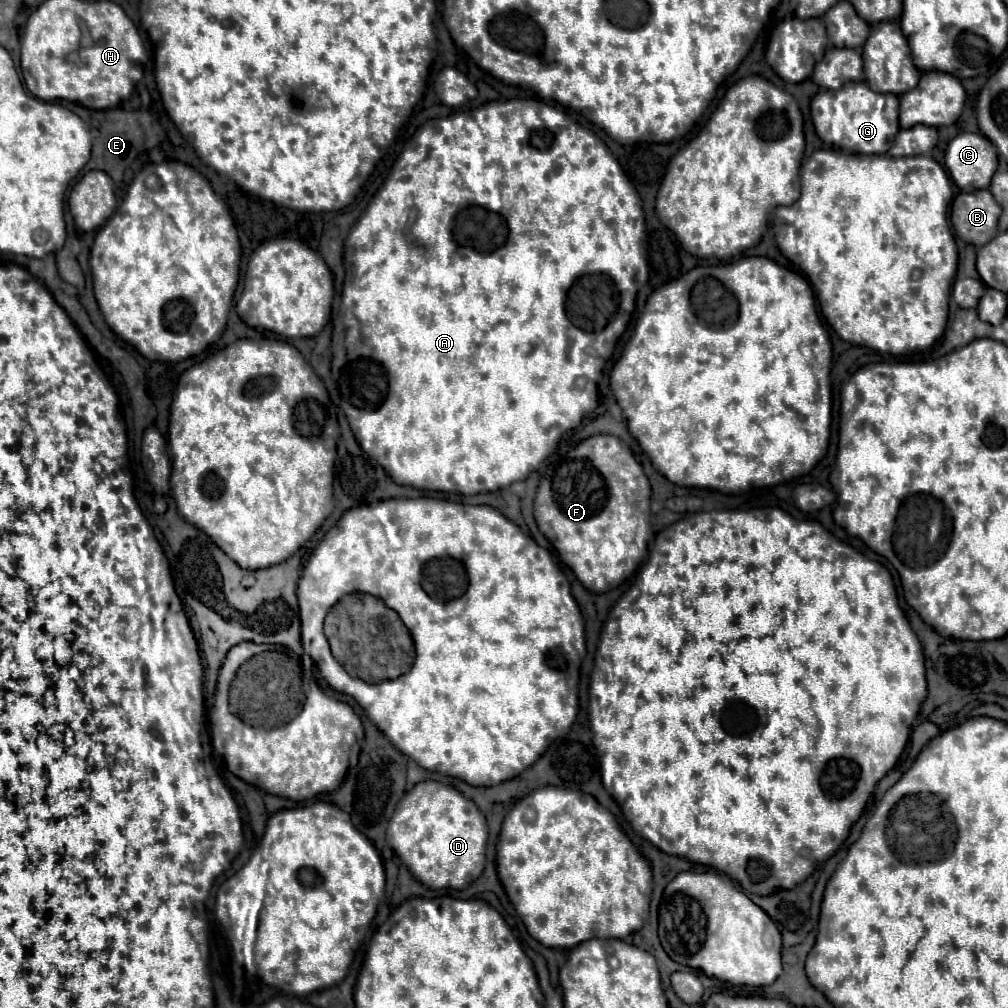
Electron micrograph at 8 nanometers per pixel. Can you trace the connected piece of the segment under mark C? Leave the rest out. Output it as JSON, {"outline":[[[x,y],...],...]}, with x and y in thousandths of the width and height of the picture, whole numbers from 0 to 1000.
{"outline":[[[954,131],[940,143],[937,161],[954,190],[968,190],[982,185],[990,153],[976,133]]]}

